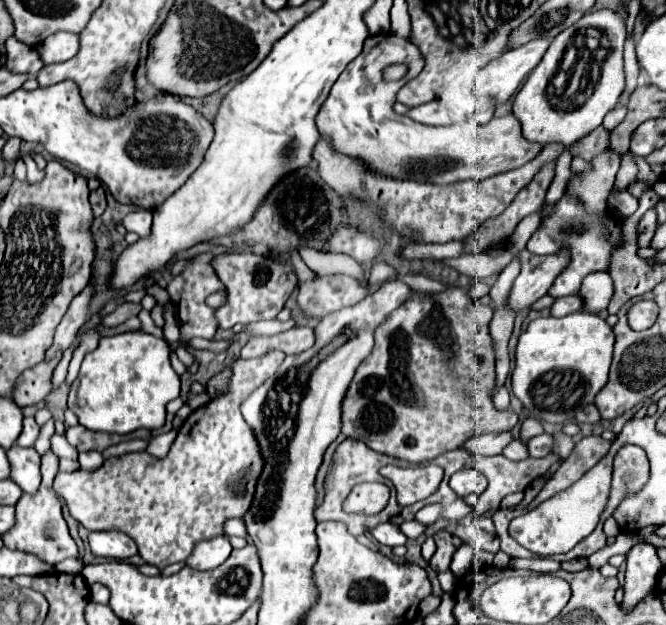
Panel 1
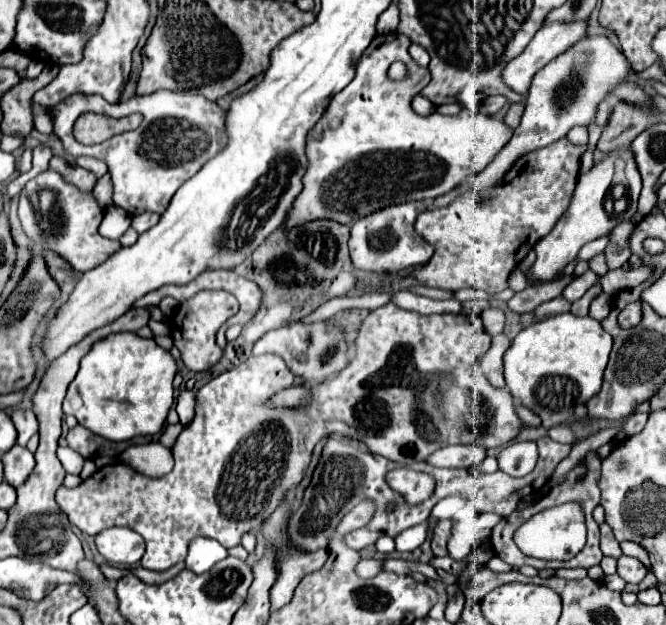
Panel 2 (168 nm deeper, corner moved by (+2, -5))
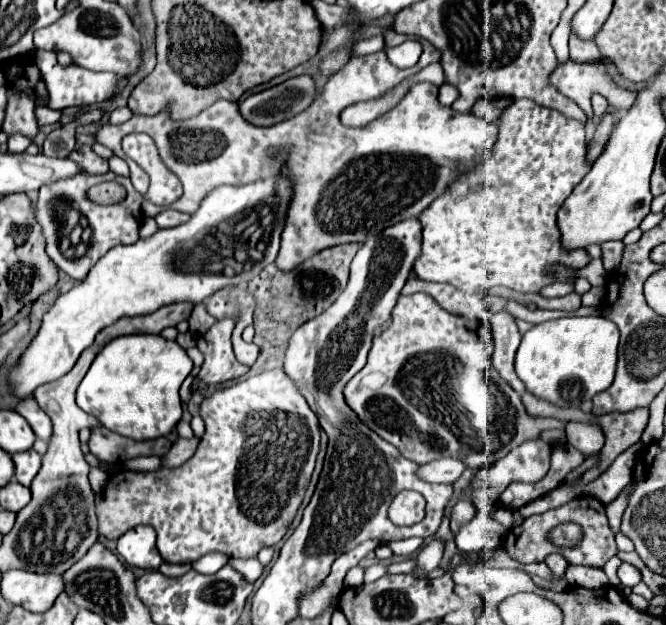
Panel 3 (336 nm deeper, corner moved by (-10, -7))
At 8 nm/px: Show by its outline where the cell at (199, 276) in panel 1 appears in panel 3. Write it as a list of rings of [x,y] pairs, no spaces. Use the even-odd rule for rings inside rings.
[[[222,319],[208,333],[204,333],[204,341],[198,341],[198,349],[204,353],[204,365],[198,377],[208,385],[218,385],[238,379],[250,369],[238,363],[232,353],[232,343],[230,343],[232,329],[234,329],[234,319]]]

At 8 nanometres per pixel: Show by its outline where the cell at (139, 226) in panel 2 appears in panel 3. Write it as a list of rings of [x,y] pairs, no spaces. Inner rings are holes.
[[[164,209],[154,219],[156,219],[158,227],[164,229],[164,227],[176,227],[180,223],[186,223],[190,219],[190,213],[182,213],[182,211],[176,211],[176,209]]]

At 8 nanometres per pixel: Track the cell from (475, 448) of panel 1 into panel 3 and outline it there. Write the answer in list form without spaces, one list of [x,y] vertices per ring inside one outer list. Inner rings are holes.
[[[436,459],[420,465],[416,475],[420,475],[426,483],[454,483],[464,469],[464,463],[458,459]]]

